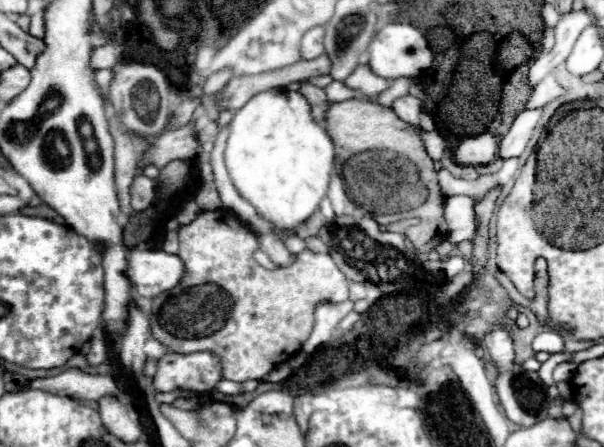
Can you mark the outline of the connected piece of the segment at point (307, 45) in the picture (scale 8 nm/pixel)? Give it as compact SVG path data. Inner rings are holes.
M326 25L308 29L308 33L302 37L302 45L300 45L302 59L316 59L324 53L324 43L322 43L324 41L324 30L326 30Z

